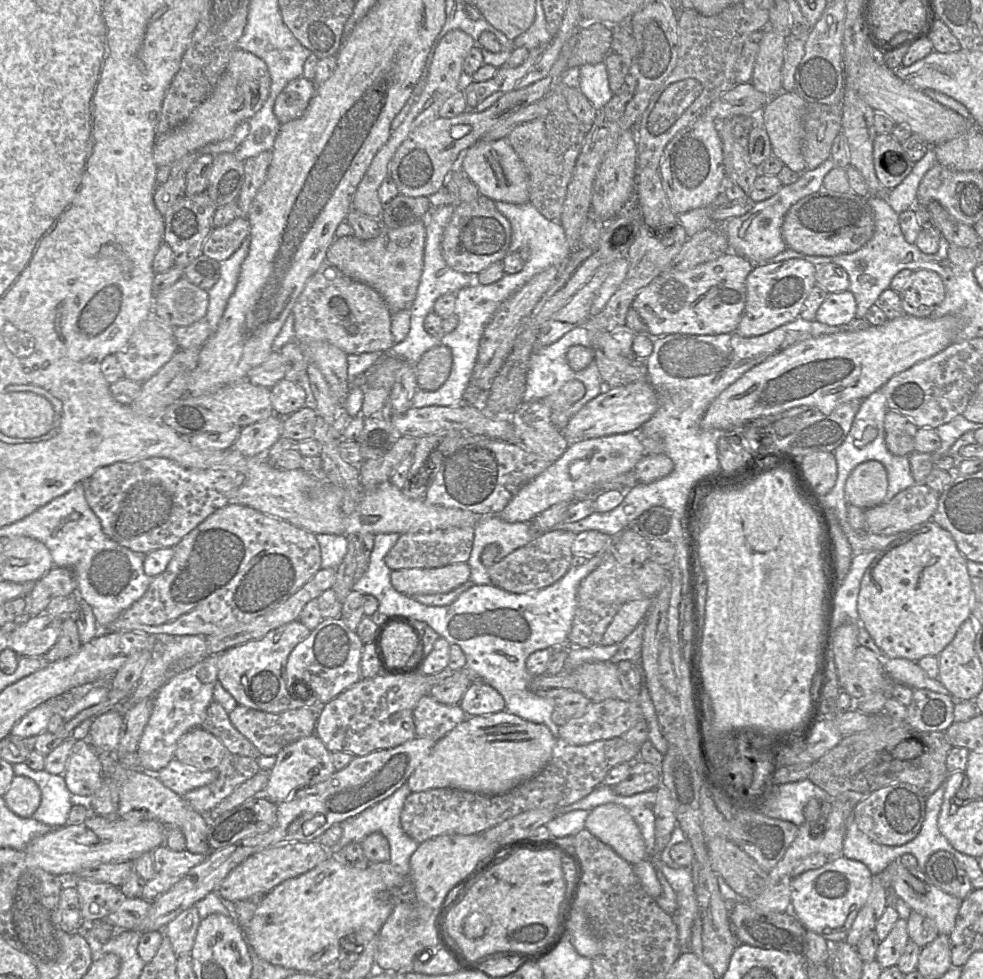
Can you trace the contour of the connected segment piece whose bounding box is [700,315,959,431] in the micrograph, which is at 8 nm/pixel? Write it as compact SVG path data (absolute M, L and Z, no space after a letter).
M902 315L887 320L881 326L870 325L861 331L826 334L798 342L755 365L723 390L705 411L700 422L701 427L705 430L725 431L749 420L777 414L798 406L814 407L824 414L829 414L848 401L867 398L881 389L894 375L946 349L957 341L958 327L958 320L951 315L939 318Z

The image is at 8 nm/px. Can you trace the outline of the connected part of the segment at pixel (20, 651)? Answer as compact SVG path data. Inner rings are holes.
M43 613L26 617L8 632L8 645L19 657L44 656L57 642L63 620Z

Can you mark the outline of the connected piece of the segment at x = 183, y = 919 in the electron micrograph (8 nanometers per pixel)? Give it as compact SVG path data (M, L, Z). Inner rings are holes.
M192 906L181 912L163 929L163 933L169 938L177 957L191 954L200 922L198 910Z

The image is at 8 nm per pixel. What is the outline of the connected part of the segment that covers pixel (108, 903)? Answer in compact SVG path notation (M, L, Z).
M77 879L73 884L78 892L82 917L87 924L105 919L125 899L119 887L108 883Z

